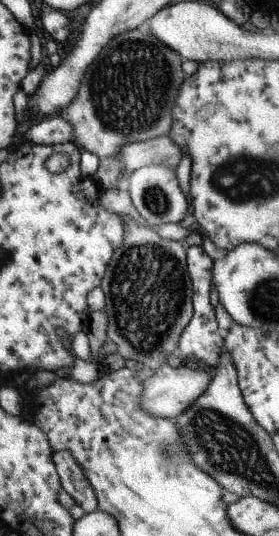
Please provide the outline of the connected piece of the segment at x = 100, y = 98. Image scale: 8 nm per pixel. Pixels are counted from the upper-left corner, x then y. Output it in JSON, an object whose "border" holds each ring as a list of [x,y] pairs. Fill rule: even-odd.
{"border":[[[141,27],[129,30],[128,32],[111,38],[107,42],[107,45],[101,49],[99,57],[95,58],[86,69],[76,96],[72,99],[72,102],[60,112],[59,116],[68,121],[69,125],[71,125],[73,131],[73,141],[71,142],[74,143],[75,147],[79,151],[80,149],[84,149],[97,156],[98,168],[93,175],[93,179],[97,181],[97,184],[100,186],[102,191],[109,188],[117,188],[118,186],[122,185],[119,183],[119,181],[121,181],[120,173],[122,172],[122,166],[116,159],[116,153],[123,143],[130,142],[131,140],[137,141],[151,139],[157,136],[166,135],[166,133],[169,131],[172,122],[170,109],[173,105],[173,99],[175,99],[179,86],[181,85],[181,82],[184,80],[185,76],[185,72],[183,72],[180,67],[181,62],[182,61],[180,57],[172,49],[169,49],[166,45],[163,45],[163,43],[157,41],[152,35],[148,34],[148,31],[145,31],[144,27]]]}

